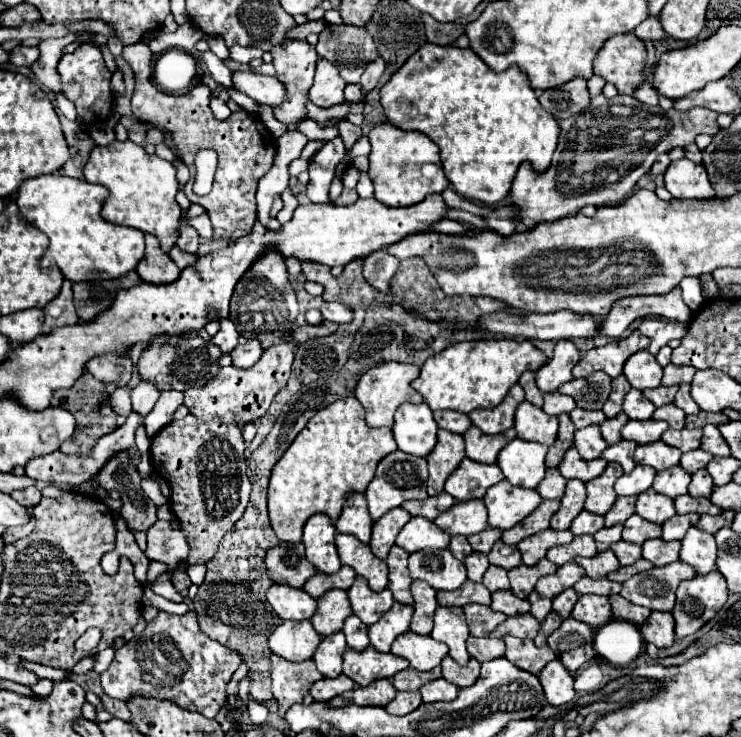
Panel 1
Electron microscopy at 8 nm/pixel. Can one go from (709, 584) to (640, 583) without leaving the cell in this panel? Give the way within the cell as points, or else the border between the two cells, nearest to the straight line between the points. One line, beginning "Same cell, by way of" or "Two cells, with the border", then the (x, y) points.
Two cells, with the border (672, 612), (676, 602), (676, 591), (677, 588), (680, 586), (680, 583), (682, 581), (685, 581), (686, 579), (694, 578), (696, 574)

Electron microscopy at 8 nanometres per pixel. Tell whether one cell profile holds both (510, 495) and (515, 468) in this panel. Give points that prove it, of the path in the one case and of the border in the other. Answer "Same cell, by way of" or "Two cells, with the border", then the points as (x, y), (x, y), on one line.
Two cells, with the border (504, 479), (507, 479), (511, 484), (513, 484), (513, 486), (528, 489), (536, 489)

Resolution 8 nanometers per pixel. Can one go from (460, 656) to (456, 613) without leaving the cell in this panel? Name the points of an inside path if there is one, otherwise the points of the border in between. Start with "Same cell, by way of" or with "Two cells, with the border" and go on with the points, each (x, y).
Same cell, by way of (461, 635)

